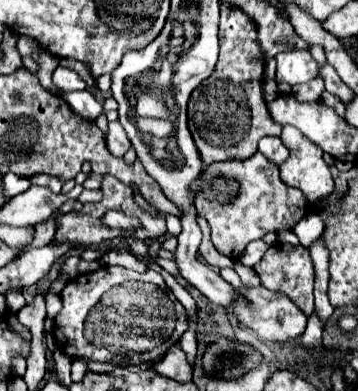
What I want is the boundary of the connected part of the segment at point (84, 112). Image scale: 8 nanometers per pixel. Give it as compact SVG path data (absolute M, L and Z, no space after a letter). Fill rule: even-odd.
M73 91L65 93L65 101L73 107L77 115L83 119L97 119L103 113L103 107L95 101L95 97L89 91Z

